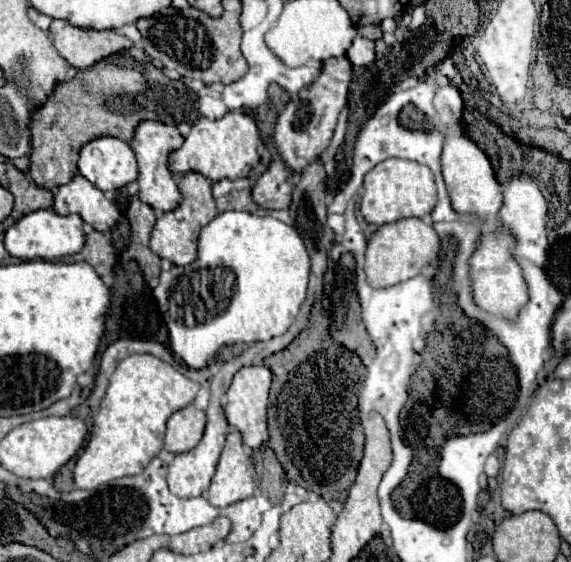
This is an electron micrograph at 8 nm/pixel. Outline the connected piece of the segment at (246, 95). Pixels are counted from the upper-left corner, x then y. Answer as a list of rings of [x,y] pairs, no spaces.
[[[258,26],[252,28],[252,30],[244,30],[244,36],[242,36],[242,54],[244,58],[248,60],[248,74],[242,76],[240,80],[228,84],[228,86],[214,86],[212,92],[216,92],[216,96],[220,100],[224,100],[224,104],[230,108],[230,110],[242,110],[242,108],[258,108],[260,104],[266,102],[266,90],[268,90],[268,84],[276,82],[280,84],[284,90],[288,92],[298,92],[300,88],[312,84],[312,80],[318,76],[318,68],[312,66],[312,72],[310,72],[310,66],[300,66],[300,68],[286,68],[264,44],[264,34],[258,34]]]

